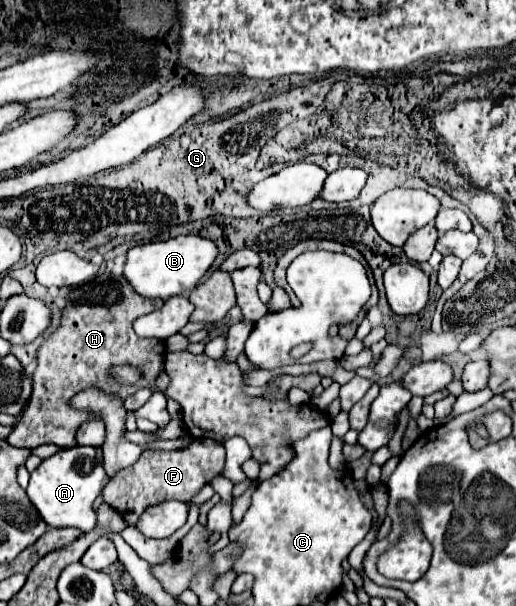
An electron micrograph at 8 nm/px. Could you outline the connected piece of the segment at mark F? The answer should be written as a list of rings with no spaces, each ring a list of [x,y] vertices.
[[[194,439],[186,449],[158,451],[150,449],[140,459],[118,471],[102,489],[102,501],[114,507],[128,525],[136,525],[146,507],[158,505],[166,499],[178,499],[190,503],[200,489],[210,483],[224,469],[224,445],[214,439]]]

